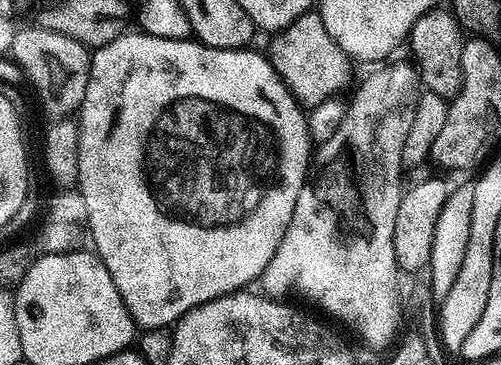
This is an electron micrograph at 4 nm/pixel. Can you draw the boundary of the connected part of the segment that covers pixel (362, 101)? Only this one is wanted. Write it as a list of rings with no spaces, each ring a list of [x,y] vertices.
[[[392,63],[374,72],[357,89],[352,103],[350,99],[344,110],[342,125],[334,129],[334,137],[319,144],[310,178],[305,182],[302,193],[298,193],[286,237],[258,280],[259,286],[264,286],[261,287],[263,294],[279,300],[292,297],[288,295],[301,295],[314,306],[321,307],[325,316],[333,315],[337,324],[353,327],[372,347],[391,344],[397,338],[396,330],[400,327],[402,299],[399,299],[400,291],[396,288],[398,268],[394,257],[394,221],[398,221],[402,194],[400,177],[402,181],[405,170],[402,145],[410,133],[414,109],[421,97],[416,87],[418,72],[415,66]]]

